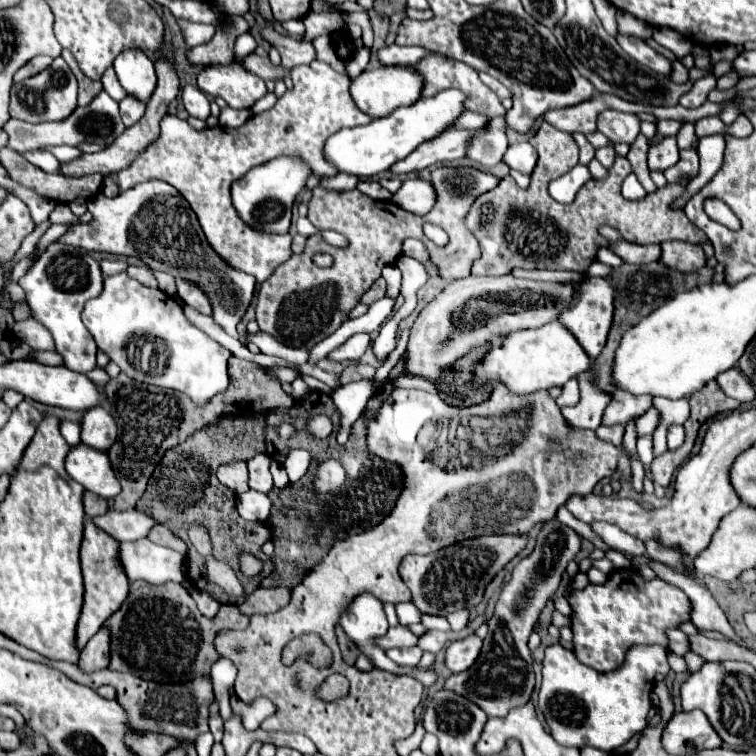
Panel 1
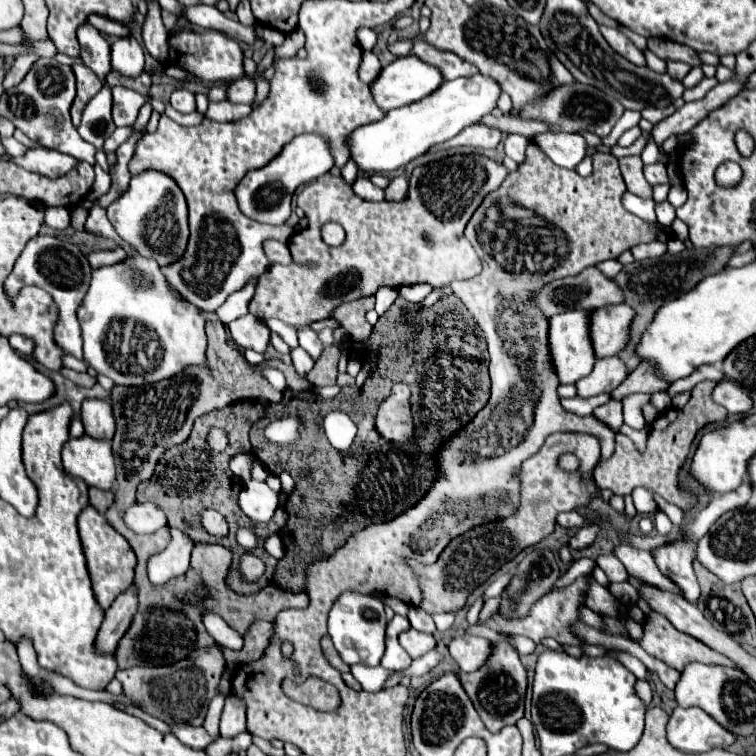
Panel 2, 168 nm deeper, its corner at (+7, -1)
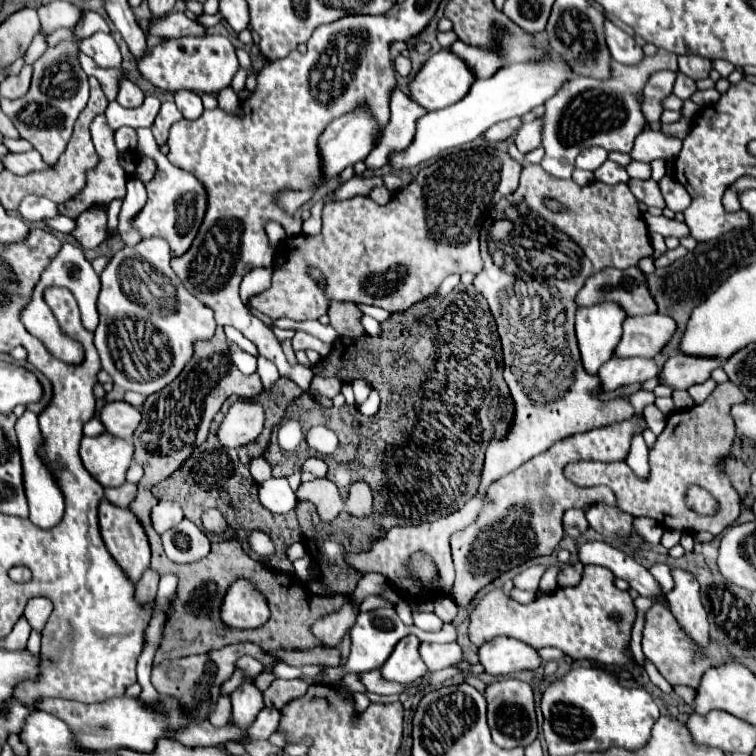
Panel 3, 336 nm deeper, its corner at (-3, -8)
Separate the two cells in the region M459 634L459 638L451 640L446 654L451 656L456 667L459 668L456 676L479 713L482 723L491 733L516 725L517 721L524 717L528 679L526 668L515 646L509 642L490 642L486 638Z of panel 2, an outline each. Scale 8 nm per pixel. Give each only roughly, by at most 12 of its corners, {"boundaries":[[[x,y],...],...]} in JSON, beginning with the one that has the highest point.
{"boundaries":[[[459,634],[446,654],[471,673],[492,652],[486,638]],[[490,642],[478,670],[456,676],[489,732],[524,717],[526,668]]]}

